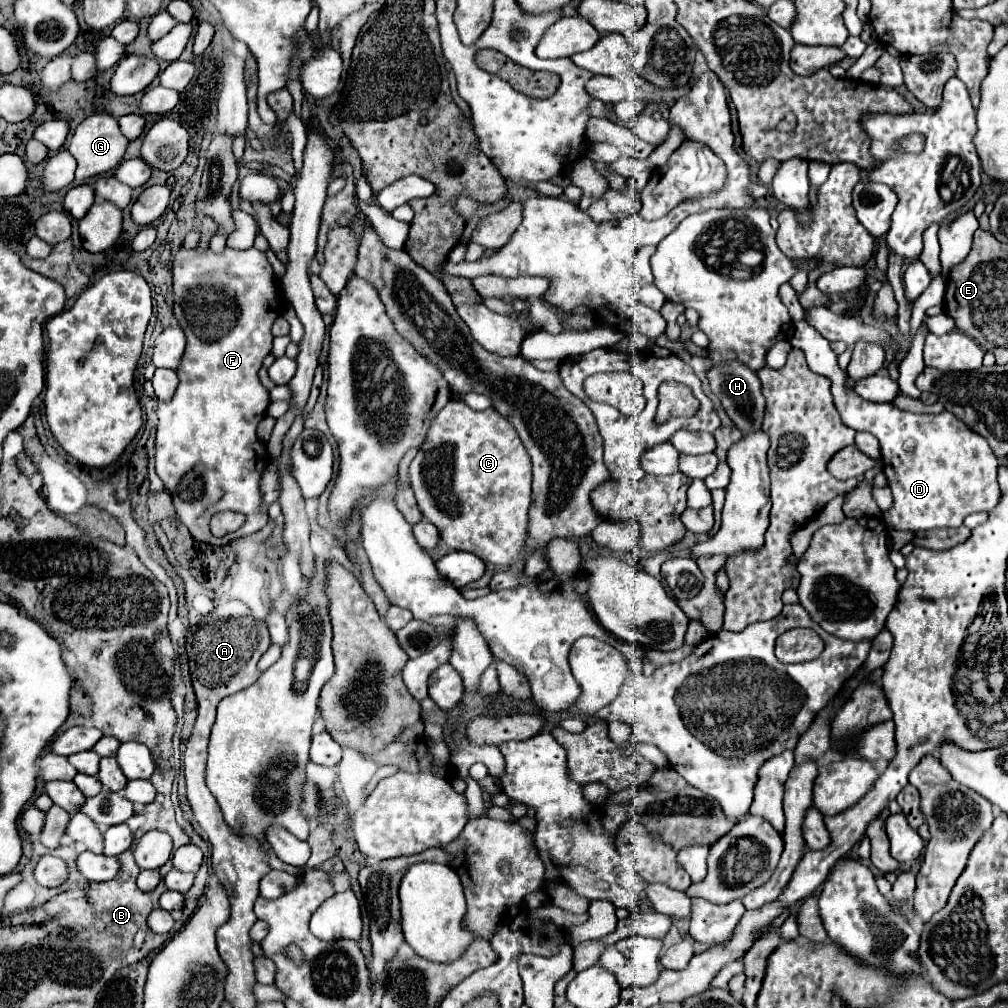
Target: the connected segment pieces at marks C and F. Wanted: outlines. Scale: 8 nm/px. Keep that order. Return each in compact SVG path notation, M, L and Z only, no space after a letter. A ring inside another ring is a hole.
M450 401L432 423L424 445L410 465L412 489L422 515L440 529L442 543L456 551L476 553L496 567L518 567L524 573L524 541L528 527L528 509L532 503L532 467L516 429L492 407L484 411L470 409L464 401Z
M180 247L178 253L174 255L174 261L172 261L172 275L174 275L174 315L180 323L180 327L184 329L186 333L186 349L184 349L184 357L180 359L180 365L176 369L178 373L178 387L172 395L170 401L160 401L158 403L158 427L156 427L156 471L158 471L158 477L164 481L168 493L172 495L174 499L174 507L178 511L178 517L180 521L190 529L192 537L196 537L198 541L204 541L204 543L210 543L210 545L226 545L238 537L244 537L244 535L252 535L256 531L260 531L266 523L268 523L268 513L262 511L262 493L260 493L260 479L262 479L262 473L266 469L266 465L270 463L270 455L266 451L266 445L256 437L256 427L258 423L264 419L266 415L266 409L270 405L270 393L268 389L260 383L258 379L258 371L262 367L262 361L264 357L272 351L272 323L282 315L284 311L284 297L282 297L282 289L278 285L278 279L272 271L272 265L268 263L266 259L266 253L264 251L258 251L256 247L250 247L246 251L240 251L240 249L232 249L232 247L226 247L222 253L214 253L212 249L206 249L206 251L198 251L198 249L186 249L186 247ZM218 511L240 511L242 515L246 515L246 521L244 525L234 531L234 533L228 533L224 537L214 537L210 533L210 517Z

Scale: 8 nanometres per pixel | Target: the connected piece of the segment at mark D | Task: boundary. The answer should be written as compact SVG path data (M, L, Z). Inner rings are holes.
M806 321L792 323L790 343L806 353L808 367L814 373L832 381L834 405L844 425L878 437L884 475L894 499L894 505L882 513L890 529L928 531L938 527L960 527L966 515L992 511L1000 503L1000 487L996 481L998 461L992 457L988 443L978 433L972 433L968 425L956 421L948 411L938 415L918 415L902 411L892 403L872 403L862 399L852 389L846 371L838 367L830 343Z

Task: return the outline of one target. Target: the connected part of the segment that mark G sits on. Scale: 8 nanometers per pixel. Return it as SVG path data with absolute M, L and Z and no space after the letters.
M96 113L96 115L86 117L76 127L76 131L70 139L70 147L68 147L68 151L72 153L72 157L78 163L76 179L84 181L84 179L90 179L90 177L96 177L96 175L102 175L102 173L108 173L108 171L116 169L122 163L126 147L128 147L128 139L122 137L122 131L118 127L116 117L112 117L108 113Z

